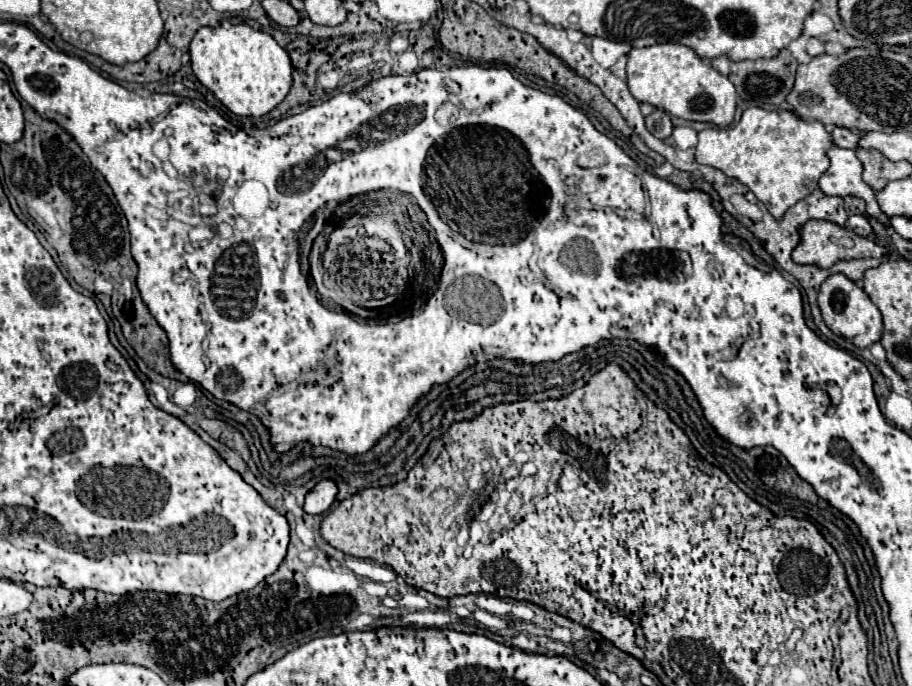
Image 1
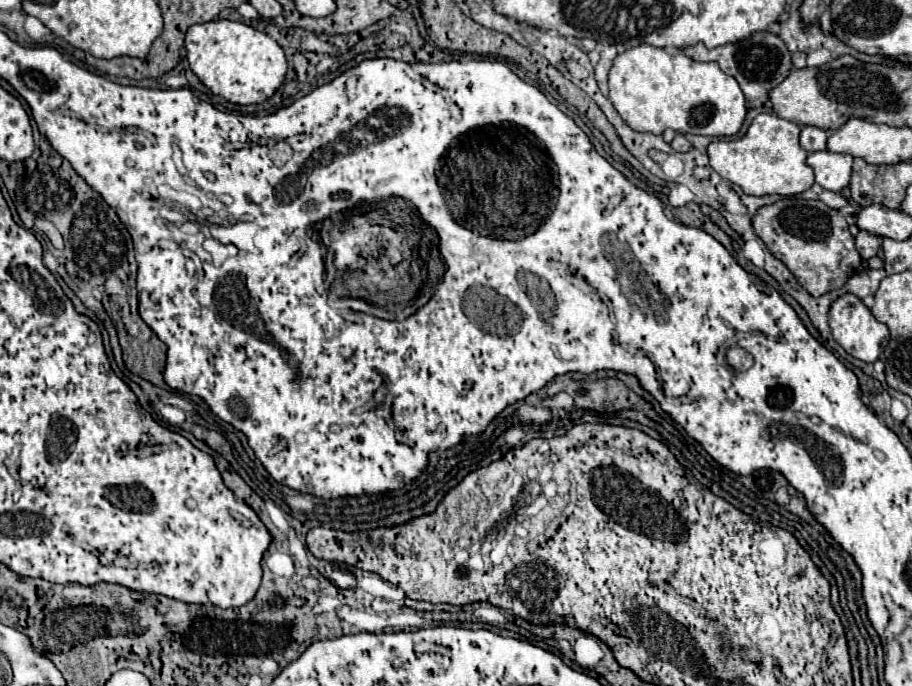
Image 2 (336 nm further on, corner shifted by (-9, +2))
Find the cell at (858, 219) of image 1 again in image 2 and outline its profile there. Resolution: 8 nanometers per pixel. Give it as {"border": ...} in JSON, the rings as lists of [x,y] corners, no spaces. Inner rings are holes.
{"border":[[[859,231],[859,235],[855,237],[855,243],[857,243],[857,251],[863,259],[871,259],[879,253],[879,247],[881,247],[881,239],[867,233],[867,231]]]}

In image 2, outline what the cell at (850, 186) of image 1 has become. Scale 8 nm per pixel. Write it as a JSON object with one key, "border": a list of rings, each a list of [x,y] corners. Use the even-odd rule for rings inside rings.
{"border":[[[817,151],[807,155],[807,165],[815,173],[815,183],[829,191],[841,191],[849,185],[853,157],[845,153]]]}

